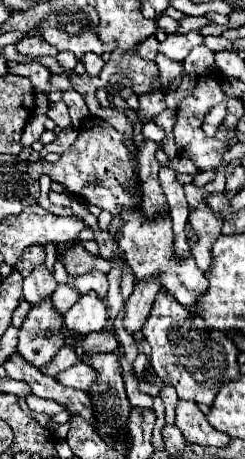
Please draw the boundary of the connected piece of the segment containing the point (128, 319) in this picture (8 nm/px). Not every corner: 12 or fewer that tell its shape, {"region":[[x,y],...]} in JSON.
{"region":[[156,279],[138,281],[124,307],[124,329],[134,335],[146,323]]}

